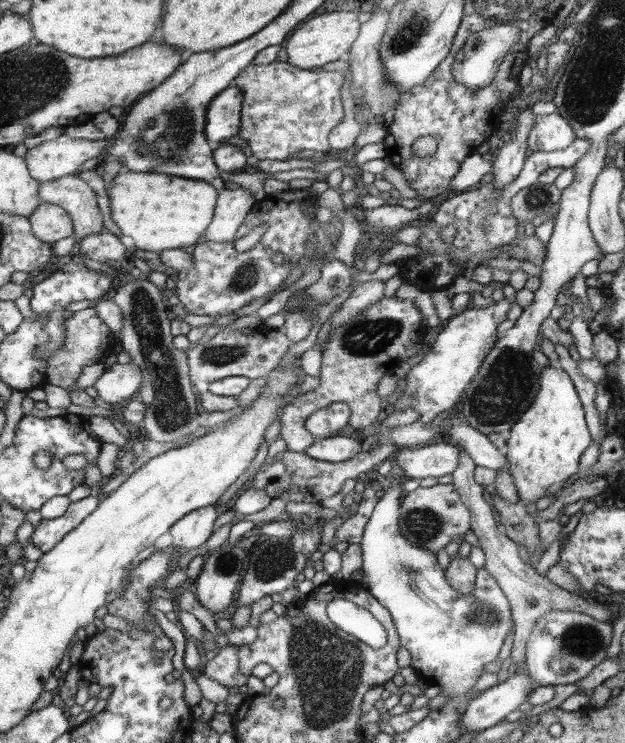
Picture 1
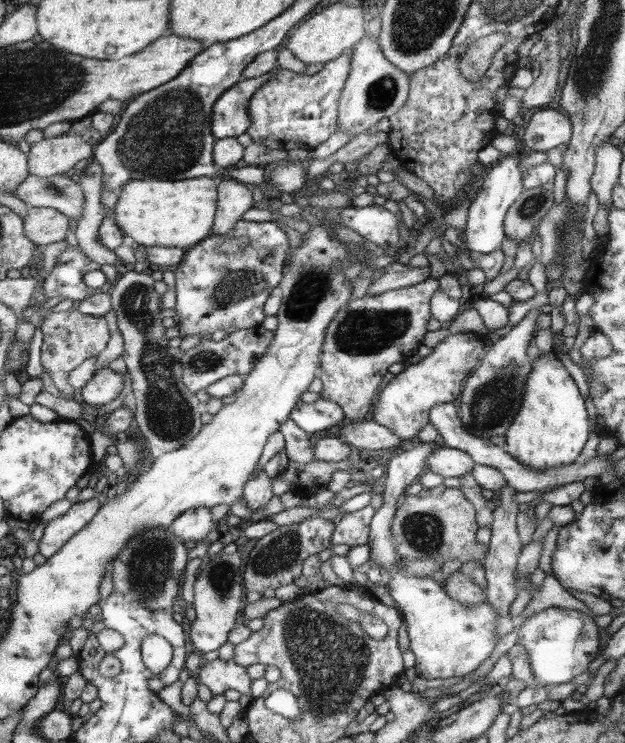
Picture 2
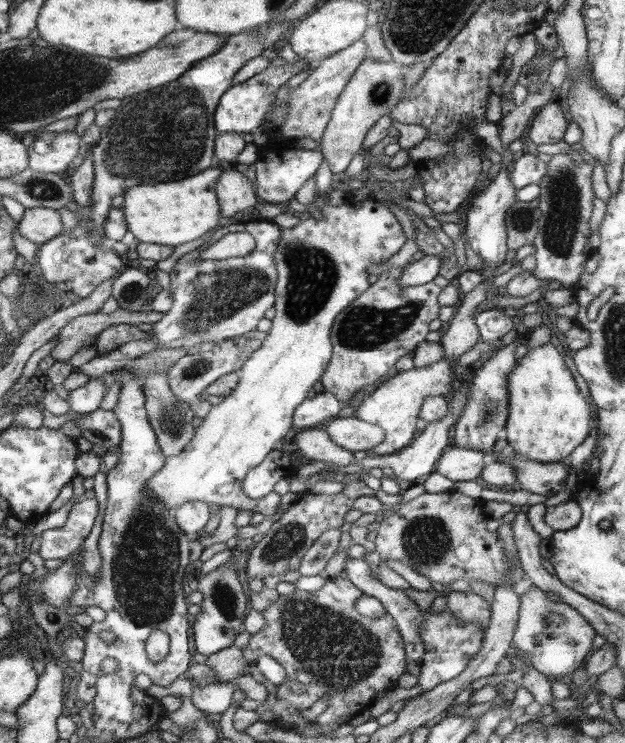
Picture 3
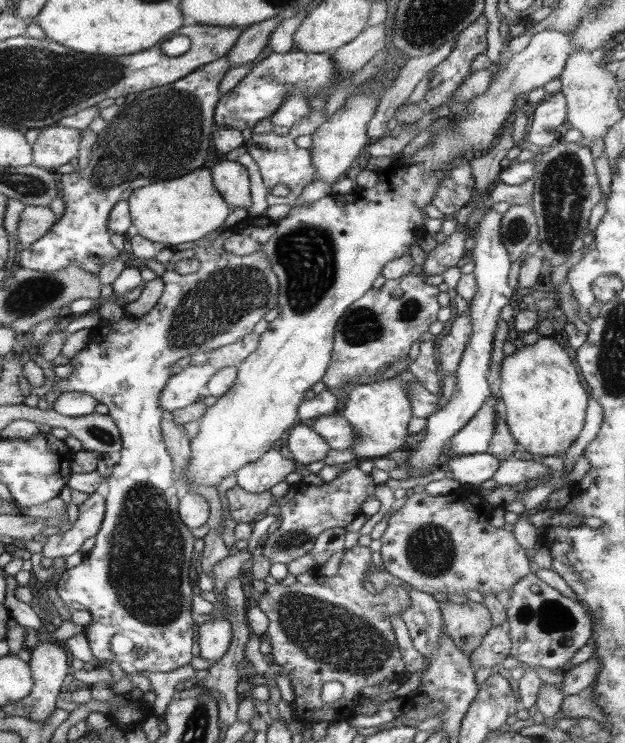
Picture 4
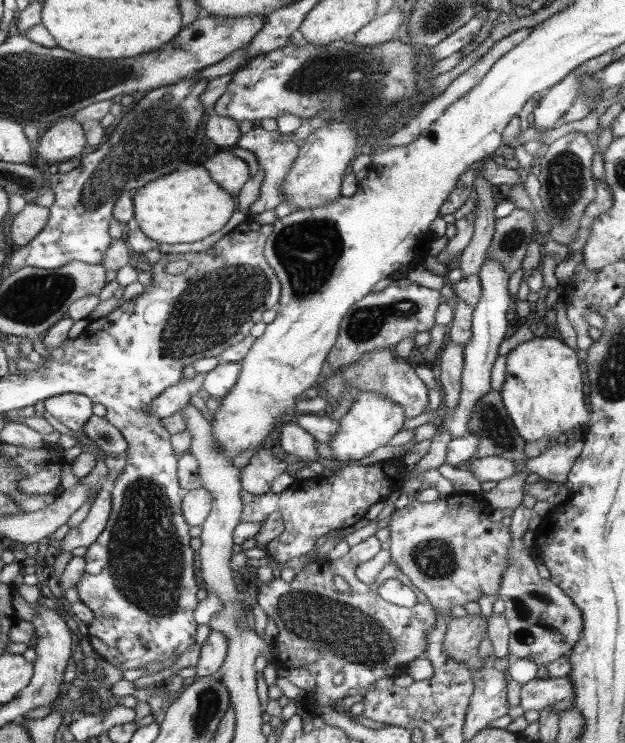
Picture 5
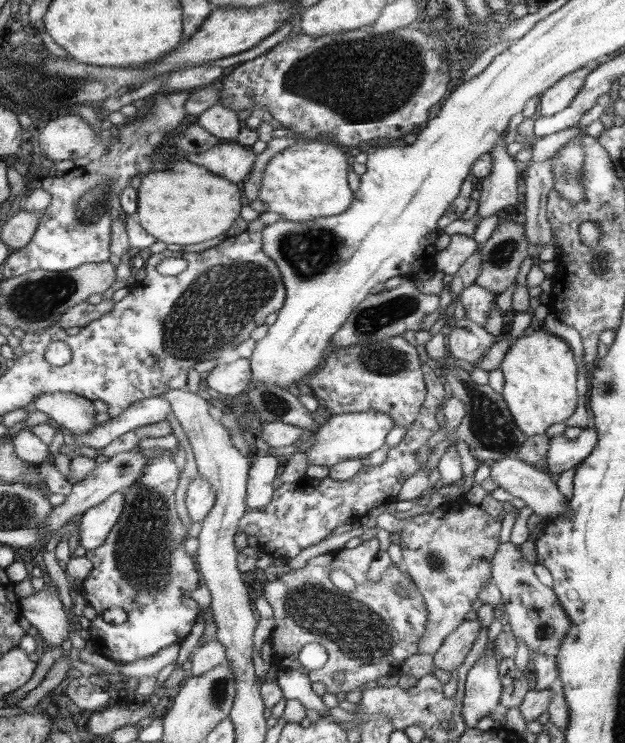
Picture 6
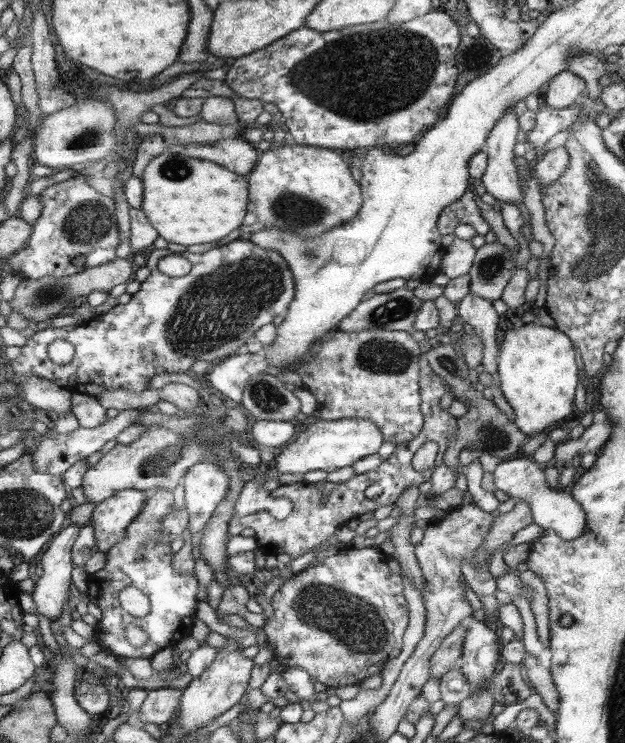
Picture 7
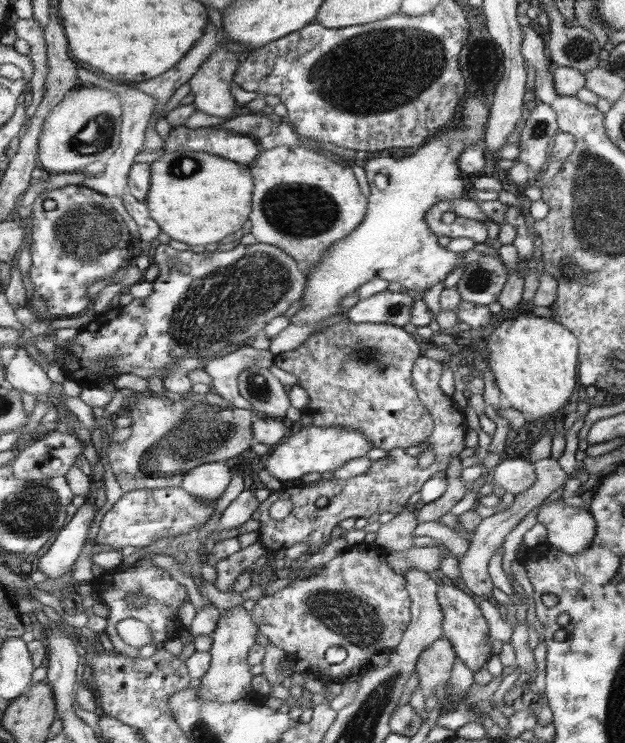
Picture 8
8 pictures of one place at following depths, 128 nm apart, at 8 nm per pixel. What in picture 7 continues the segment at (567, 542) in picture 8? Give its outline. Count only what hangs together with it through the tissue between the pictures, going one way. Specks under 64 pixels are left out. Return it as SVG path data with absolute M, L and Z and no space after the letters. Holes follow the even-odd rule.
M517 455L512 459L506 459L498 464L493 474L496 488L517 501L526 502L531 510L533 523L538 524L543 530L554 530L562 540L574 540L584 534L586 513L582 505L570 494L548 487L543 466L532 458Z

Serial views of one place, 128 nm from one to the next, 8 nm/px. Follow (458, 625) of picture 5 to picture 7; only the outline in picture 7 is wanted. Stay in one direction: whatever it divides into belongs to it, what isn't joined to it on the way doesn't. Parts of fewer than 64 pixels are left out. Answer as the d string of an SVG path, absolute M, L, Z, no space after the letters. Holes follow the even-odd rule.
M462 624L450 632L446 639L442 639L441 646L438 647L438 650L433 654L433 658L430 659L434 678L442 678L460 660L462 646L465 646L466 631L468 631L467 626Z

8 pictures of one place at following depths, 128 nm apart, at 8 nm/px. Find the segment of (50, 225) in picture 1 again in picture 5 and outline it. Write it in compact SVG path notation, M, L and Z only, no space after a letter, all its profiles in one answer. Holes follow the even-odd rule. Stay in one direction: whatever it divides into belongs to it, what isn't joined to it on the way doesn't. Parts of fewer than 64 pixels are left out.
M28 203L21 212L9 222L7 239L13 248L26 246L41 234L49 221L49 208Z

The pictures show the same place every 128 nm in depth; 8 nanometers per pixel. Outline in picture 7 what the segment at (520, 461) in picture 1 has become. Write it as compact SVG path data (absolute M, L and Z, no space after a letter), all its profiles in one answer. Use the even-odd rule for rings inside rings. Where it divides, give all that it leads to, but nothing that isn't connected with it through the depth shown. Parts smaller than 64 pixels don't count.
M517 323L515 327L508 329L502 342L500 342L499 353L497 354L497 373L499 374L500 390L509 407L514 408L516 427L523 432L524 435L530 436L534 433L540 433L542 428L546 428L548 424L572 412L574 406L574 392L576 386L580 382L578 376L578 364L576 364L576 352L574 345L570 342L570 336L560 329L548 327L545 325Z

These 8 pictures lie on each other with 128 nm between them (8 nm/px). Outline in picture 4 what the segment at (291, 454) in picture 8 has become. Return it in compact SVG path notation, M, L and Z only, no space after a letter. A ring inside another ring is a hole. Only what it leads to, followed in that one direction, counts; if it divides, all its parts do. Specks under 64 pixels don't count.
M403 371L393 378L374 381L372 383L354 384L348 389L348 401L344 406L343 418L355 431L355 442L351 445L352 453L360 460L376 460L387 457L396 449L400 450L407 441L411 440L408 434L408 424L413 417L409 393L406 387L418 381L410 371Z

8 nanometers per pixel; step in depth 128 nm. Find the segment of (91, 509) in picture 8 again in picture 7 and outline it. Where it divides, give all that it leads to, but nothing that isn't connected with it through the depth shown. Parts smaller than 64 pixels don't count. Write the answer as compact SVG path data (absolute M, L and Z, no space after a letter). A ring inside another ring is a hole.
M71 523L68 528L63 528L62 532L54 537L52 544L43 553L43 556L36 561L44 571L44 574L35 582L32 597L35 602L36 611L50 620L58 620L58 617L62 614L64 602L68 599L68 592L70 592L72 585L72 548L78 538L79 532L80 526L78 524Z

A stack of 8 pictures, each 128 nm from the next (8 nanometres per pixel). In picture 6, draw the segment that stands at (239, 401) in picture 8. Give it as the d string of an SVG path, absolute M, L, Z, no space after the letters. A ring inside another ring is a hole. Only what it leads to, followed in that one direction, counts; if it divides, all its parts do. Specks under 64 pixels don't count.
M239 358L231 363L218 364L206 378L208 386L224 396L238 396L251 386L250 359Z

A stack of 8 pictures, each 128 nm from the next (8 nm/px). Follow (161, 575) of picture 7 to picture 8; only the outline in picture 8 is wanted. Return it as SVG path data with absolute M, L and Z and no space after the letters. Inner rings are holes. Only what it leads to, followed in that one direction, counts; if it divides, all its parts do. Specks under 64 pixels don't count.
M140 559L123 571L116 569L112 571L105 570L97 578L97 585L93 586L93 588L93 592L96 592L100 596L101 602L106 604L110 609L110 613L106 618L107 628L105 632L109 635L115 650L119 653L126 653L131 657L148 658L157 651L156 644L160 644L160 642L164 643L172 638L178 638L183 630L186 629L179 618L178 612L182 612L183 604L186 604L186 600L190 600L190 592L188 592L186 586L178 584L178 580L174 580L174 578L169 576L169 573L159 568L158 564L151 564ZM130 592L146 596L148 602L140 605L140 607L130 607L130 603L126 603L126 596ZM125 618L140 620L140 622L144 622L148 626L150 632L153 634L150 644L136 648L122 640L122 637L117 633L116 625L118 621Z

